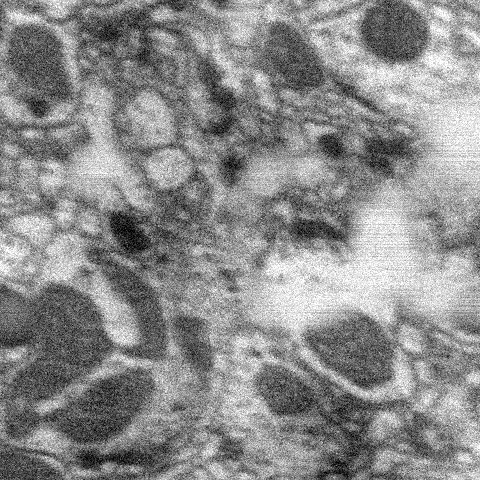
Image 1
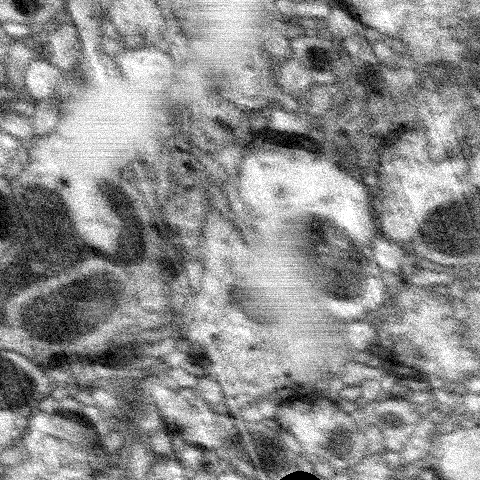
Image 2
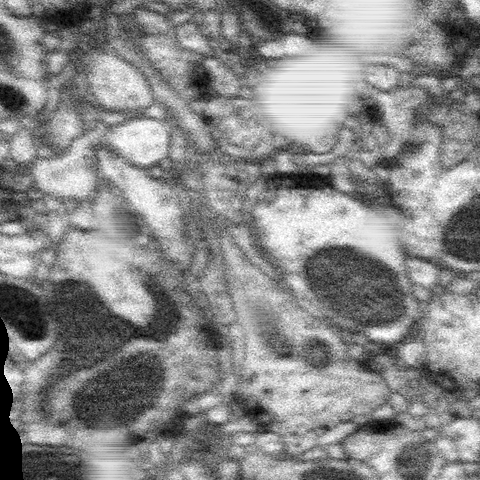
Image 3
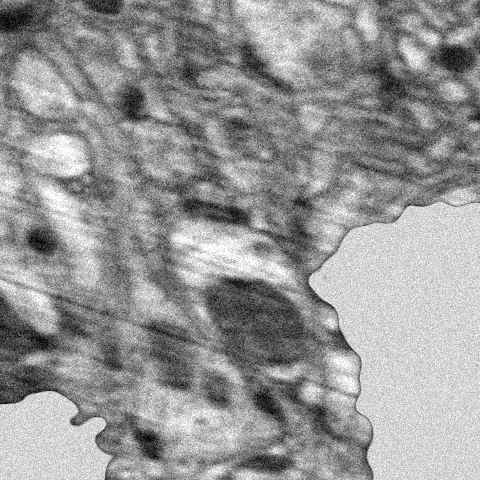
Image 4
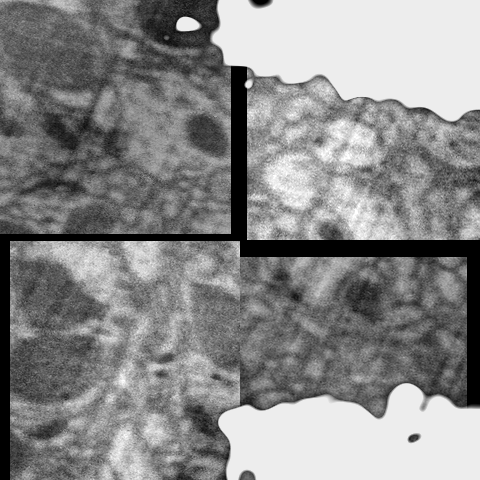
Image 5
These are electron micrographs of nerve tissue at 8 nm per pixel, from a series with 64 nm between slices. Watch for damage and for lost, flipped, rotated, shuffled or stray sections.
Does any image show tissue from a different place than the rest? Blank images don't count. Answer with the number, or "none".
none

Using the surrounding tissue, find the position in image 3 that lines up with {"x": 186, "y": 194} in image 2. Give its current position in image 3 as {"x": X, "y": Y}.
{"x": 211, "y": 255}

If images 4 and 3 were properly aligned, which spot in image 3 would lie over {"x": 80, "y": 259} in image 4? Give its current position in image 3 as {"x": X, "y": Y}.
{"x": 168, "y": 243}

